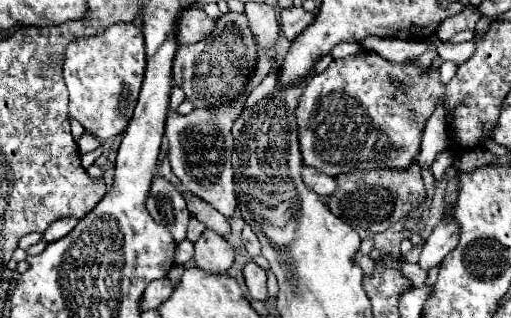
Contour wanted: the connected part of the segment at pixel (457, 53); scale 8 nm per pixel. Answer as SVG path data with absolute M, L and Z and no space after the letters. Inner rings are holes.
M433 37L433 43L435 43L435 49L437 49L437 53L439 53L439 57L443 61L455 61L457 65L467 61L475 51L475 43L473 41L449 43L449 41L441 41L441 39Z

